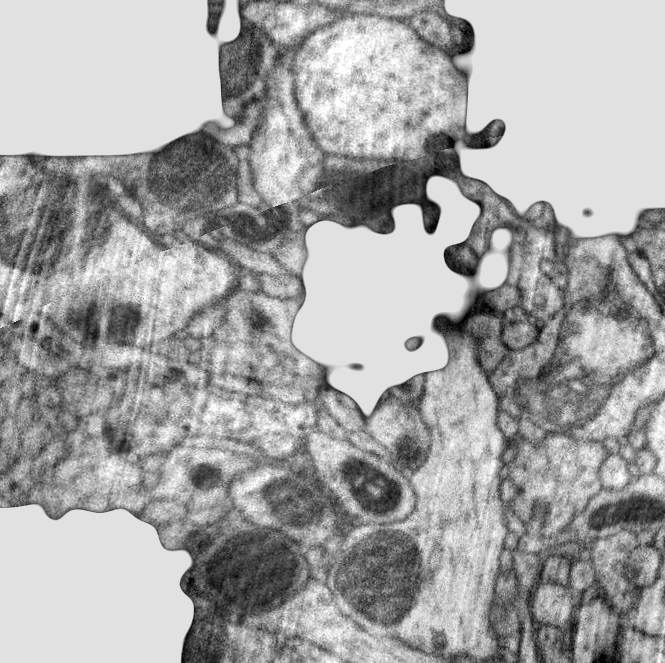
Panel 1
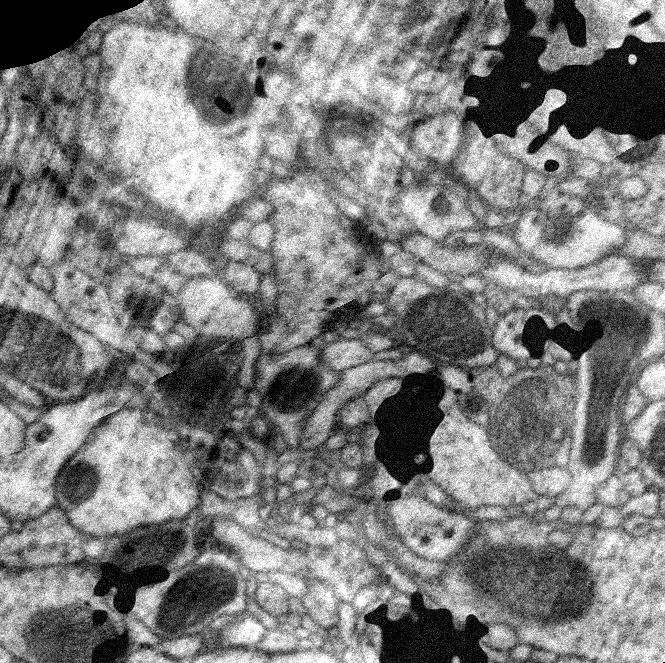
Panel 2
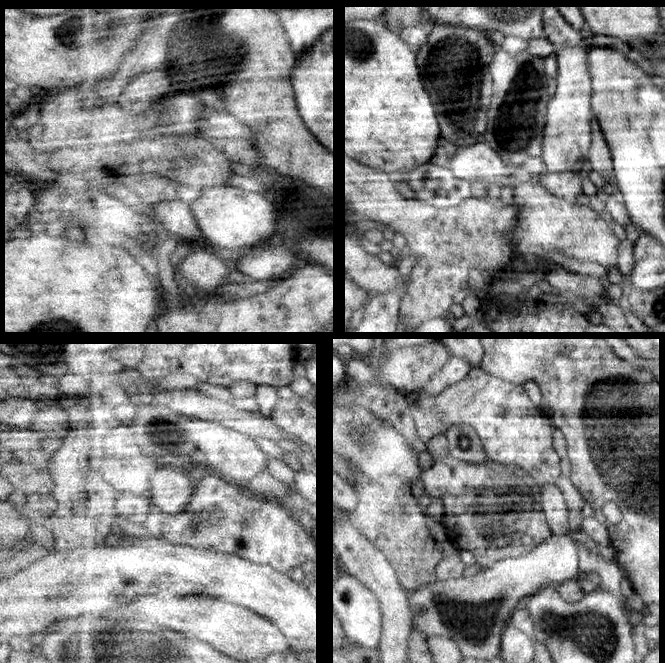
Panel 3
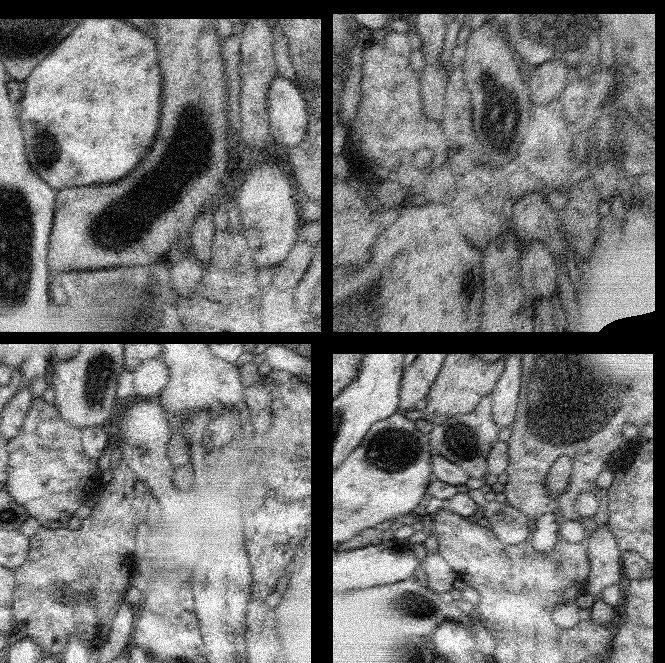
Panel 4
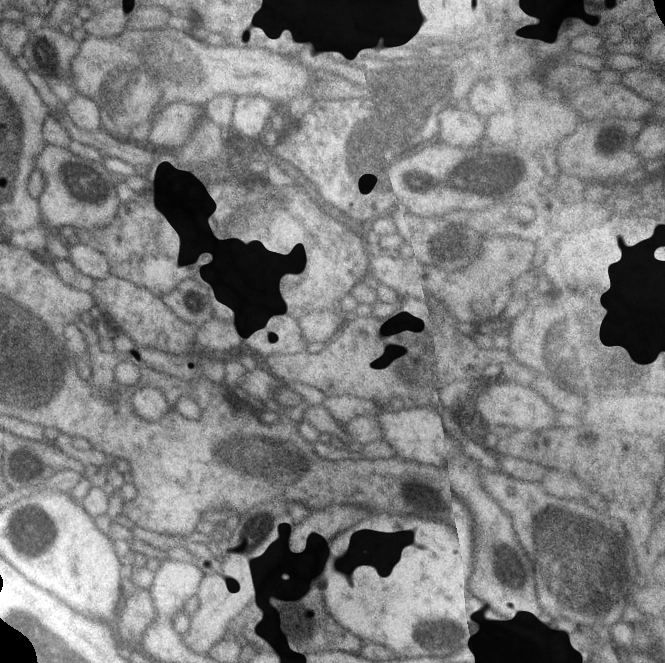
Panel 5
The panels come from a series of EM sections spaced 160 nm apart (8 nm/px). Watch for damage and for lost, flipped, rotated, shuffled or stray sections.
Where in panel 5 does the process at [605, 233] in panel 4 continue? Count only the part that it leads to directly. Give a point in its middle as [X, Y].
[650, 84]

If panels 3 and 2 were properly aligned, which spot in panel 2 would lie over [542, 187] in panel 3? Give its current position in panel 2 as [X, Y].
[269, 570]

